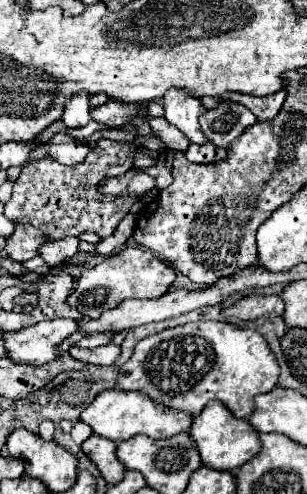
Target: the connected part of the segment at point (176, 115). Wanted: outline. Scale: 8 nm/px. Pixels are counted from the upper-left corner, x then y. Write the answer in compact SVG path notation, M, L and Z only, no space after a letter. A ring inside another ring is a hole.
M171 88L163 96L163 110L165 120L169 120L173 126L177 126L191 142L205 144L205 136L199 128L199 117L205 111L201 100L185 90ZM173 98L173 100L171 100Z

